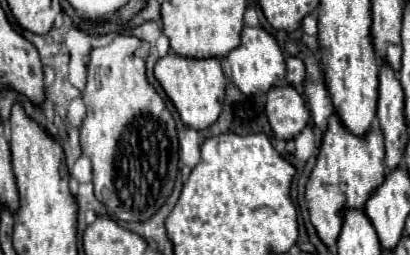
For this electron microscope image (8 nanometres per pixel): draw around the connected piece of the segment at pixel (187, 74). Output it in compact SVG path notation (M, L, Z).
M167 53L155 65L155 77L177 107L181 121L193 129L205 129L213 125L221 113L223 97L225 97L225 73L221 69L221 61L217 57L209 59L189 59L177 53Z

